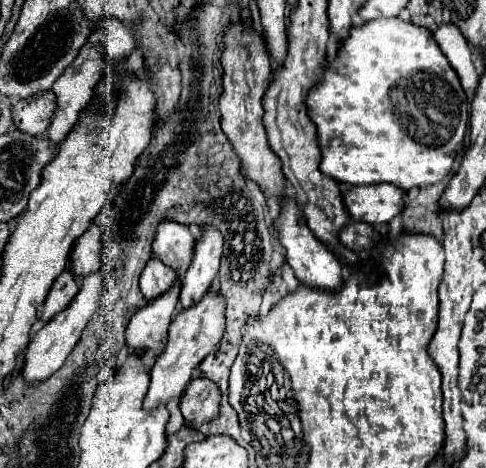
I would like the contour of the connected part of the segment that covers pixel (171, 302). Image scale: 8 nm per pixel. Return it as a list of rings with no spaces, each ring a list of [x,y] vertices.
[[[177,277],[177,281],[163,295],[149,301],[131,317],[129,327],[125,331],[125,343],[133,351],[153,349],[155,355],[159,355],[161,347],[165,347],[167,327],[177,311],[179,291],[181,291],[181,277]]]

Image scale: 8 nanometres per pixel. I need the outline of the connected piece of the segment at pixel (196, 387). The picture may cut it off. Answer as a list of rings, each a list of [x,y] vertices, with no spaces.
[[[205,377],[193,379],[181,399],[181,413],[185,423],[201,431],[201,425],[219,415],[219,387]]]

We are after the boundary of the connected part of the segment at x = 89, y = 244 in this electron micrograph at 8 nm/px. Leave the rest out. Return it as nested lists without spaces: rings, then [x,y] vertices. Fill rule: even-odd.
[[[91,225],[73,245],[73,251],[69,255],[71,259],[71,273],[75,275],[77,283],[95,273],[97,267],[101,265],[101,259],[97,259],[97,255],[101,255],[101,227]]]

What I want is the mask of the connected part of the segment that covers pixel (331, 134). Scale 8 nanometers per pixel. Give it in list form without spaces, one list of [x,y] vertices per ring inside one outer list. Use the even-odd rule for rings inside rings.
[[[399,17],[373,19],[363,27],[353,27],[349,37],[339,45],[335,57],[323,65],[323,73],[311,87],[305,103],[321,143],[319,169],[335,181],[355,185],[343,193],[343,205],[353,221],[365,223],[389,223],[401,213],[401,201],[407,189],[439,183],[451,171],[457,153],[463,149],[469,119],[465,91],[455,69],[433,39],[433,33],[413,23],[405,23]],[[411,105],[425,115],[425,123],[421,121],[419,125],[419,121],[411,117]]]

